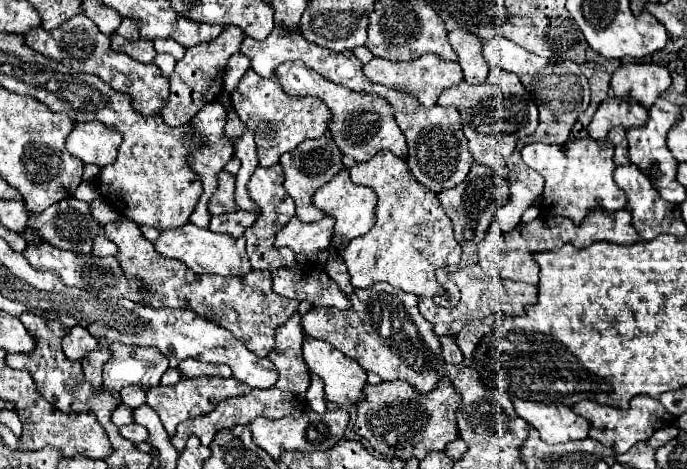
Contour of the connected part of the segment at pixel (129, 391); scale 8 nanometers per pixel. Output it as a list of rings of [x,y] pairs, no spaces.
[[[125,387],[125,389],[121,391],[123,403],[129,405],[131,409],[133,409],[133,407],[141,407],[141,405],[145,403],[145,395],[147,395],[147,391],[145,391],[143,387]]]

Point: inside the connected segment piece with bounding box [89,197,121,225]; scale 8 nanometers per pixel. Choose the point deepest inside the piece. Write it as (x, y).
(103, 212)

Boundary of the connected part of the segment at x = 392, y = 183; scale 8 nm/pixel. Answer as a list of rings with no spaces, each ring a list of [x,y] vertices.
[[[383,151],[371,161],[353,165],[349,173],[353,183],[367,185],[377,193],[377,221],[373,229],[367,235],[355,237],[343,253],[351,275],[351,285],[365,289],[385,281],[419,297],[441,295],[443,299],[449,299],[447,291],[437,283],[435,271],[441,267],[459,265],[461,247],[453,237],[453,225],[443,213],[437,195],[427,191],[427,187],[421,183],[415,183],[407,163],[397,159],[391,151]]]

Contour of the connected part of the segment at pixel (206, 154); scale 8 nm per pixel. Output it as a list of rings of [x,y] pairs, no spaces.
[[[207,103],[207,107],[203,107],[203,109],[199,111],[199,115],[195,115],[195,119],[191,121],[193,131],[195,131],[197,135],[201,135],[201,139],[203,139],[203,143],[199,143],[201,155],[191,155],[191,157],[189,157],[189,159],[191,159],[191,169],[199,175],[201,183],[203,183],[203,195],[199,197],[199,203],[197,203],[195,211],[193,211],[193,213],[191,213],[191,217],[189,217],[189,221],[191,221],[193,225],[197,225],[197,227],[207,227],[207,225],[209,225],[211,215],[209,215],[209,211],[207,211],[207,203],[209,203],[211,195],[215,193],[217,173],[219,173],[219,171],[223,171],[225,163],[233,157],[233,147],[231,147],[231,145],[229,145],[229,141],[223,137],[225,117],[227,117],[227,113],[225,113],[223,105],[219,105],[219,103]]]

